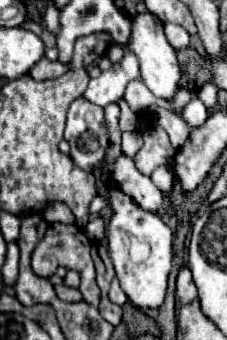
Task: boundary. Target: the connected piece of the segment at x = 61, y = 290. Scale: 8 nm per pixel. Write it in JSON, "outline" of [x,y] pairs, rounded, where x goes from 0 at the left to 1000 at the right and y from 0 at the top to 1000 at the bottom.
{"outline":[[[242,838],[242,862],[269,885],[357,885],[357,862],[348,850],[322,850],[322,844],[295,844],[295,838]]]}

